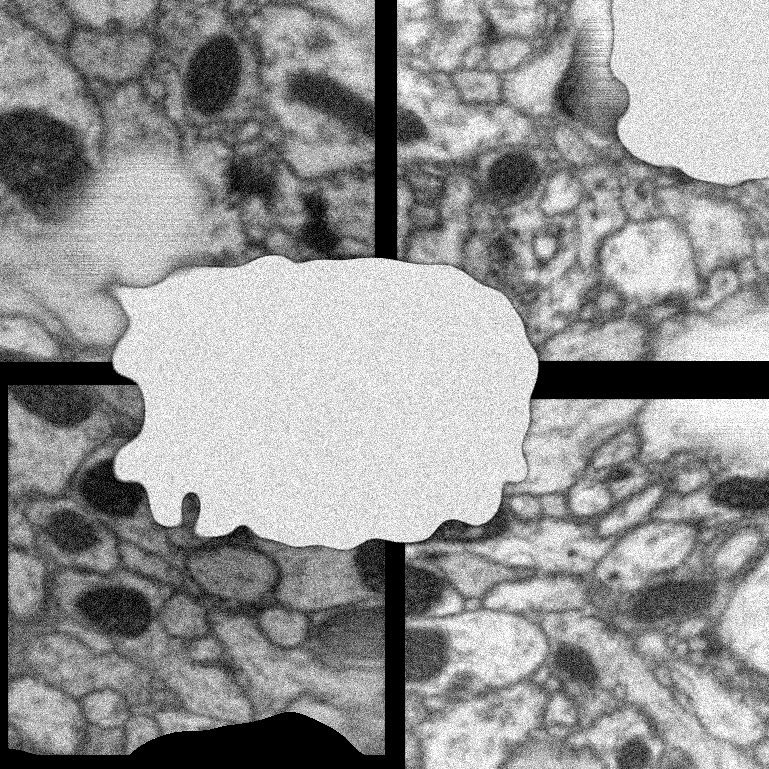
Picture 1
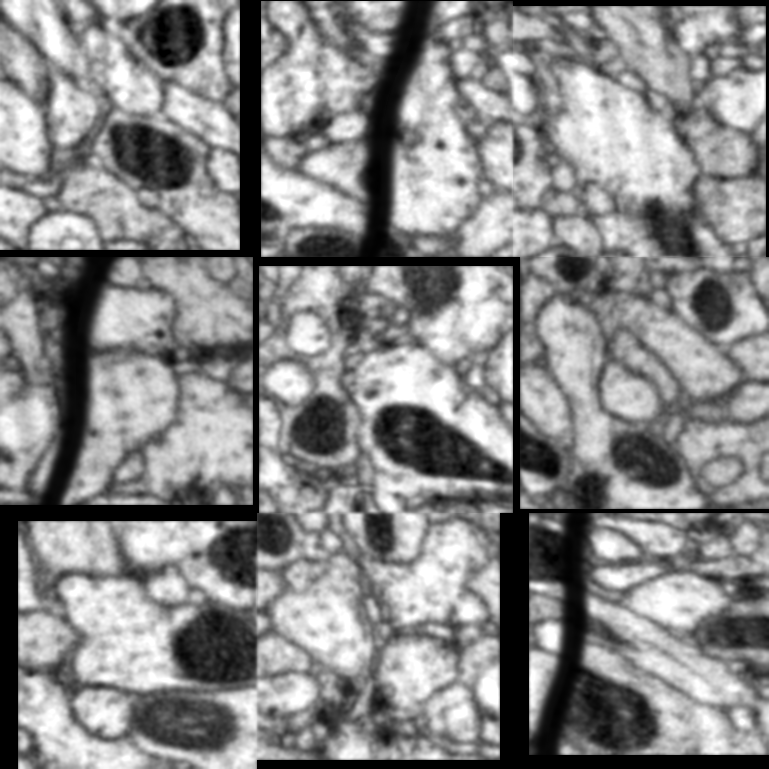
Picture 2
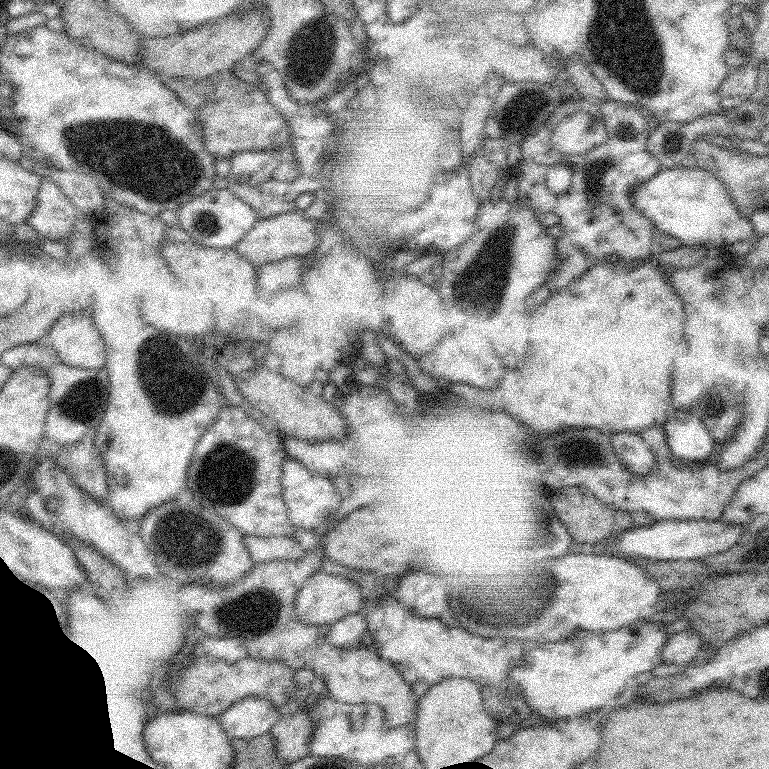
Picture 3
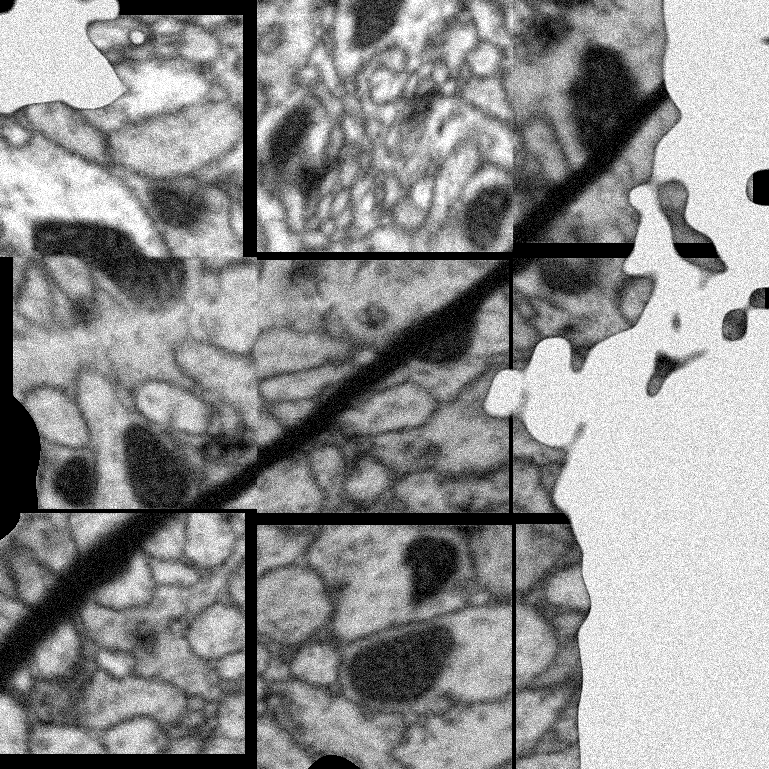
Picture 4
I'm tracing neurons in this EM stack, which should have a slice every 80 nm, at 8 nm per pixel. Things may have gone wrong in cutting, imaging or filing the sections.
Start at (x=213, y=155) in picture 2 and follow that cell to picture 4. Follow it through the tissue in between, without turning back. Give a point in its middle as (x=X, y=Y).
(x=219, y=630)

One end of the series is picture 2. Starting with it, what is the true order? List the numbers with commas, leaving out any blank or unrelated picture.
2, 1, 3, 4

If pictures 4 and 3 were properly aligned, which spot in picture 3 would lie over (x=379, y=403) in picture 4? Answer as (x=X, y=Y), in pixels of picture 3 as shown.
(x=446, y=349)

